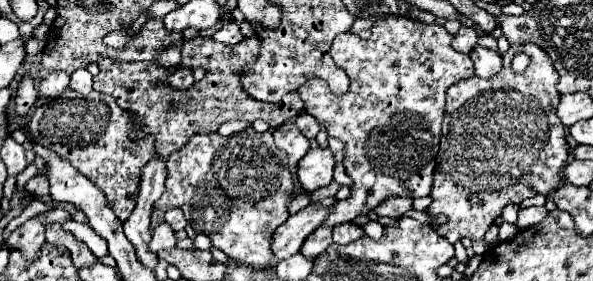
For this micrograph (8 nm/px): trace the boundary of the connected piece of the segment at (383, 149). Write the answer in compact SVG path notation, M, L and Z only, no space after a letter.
M382 18L370 28L372 36L368 40L358 38L356 34L344 32L336 36L332 42L334 60L338 66L344 66L344 72L350 78L350 92L336 96L330 92L324 80L310 80L298 88L300 98L304 100L306 112L314 116L320 126L326 128L328 136L338 138L346 144L344 152L344 168L346 174L352 178L354 186L348 200L338 202L332 208L328 220L324 220L306 240L300 250L302 256L314 260L332 244L332 228L340 222L350 222L358 214L366 214L382 204L390 196L408 196L420 198L428 196L434 182L434 166L436 154L440 144L440 126L444 120L444 104L446 104L446 90L462 78L474 76L474 64L468 54L460 54L452 48L452 34L446 32L442 24L422 24L408 18Z

